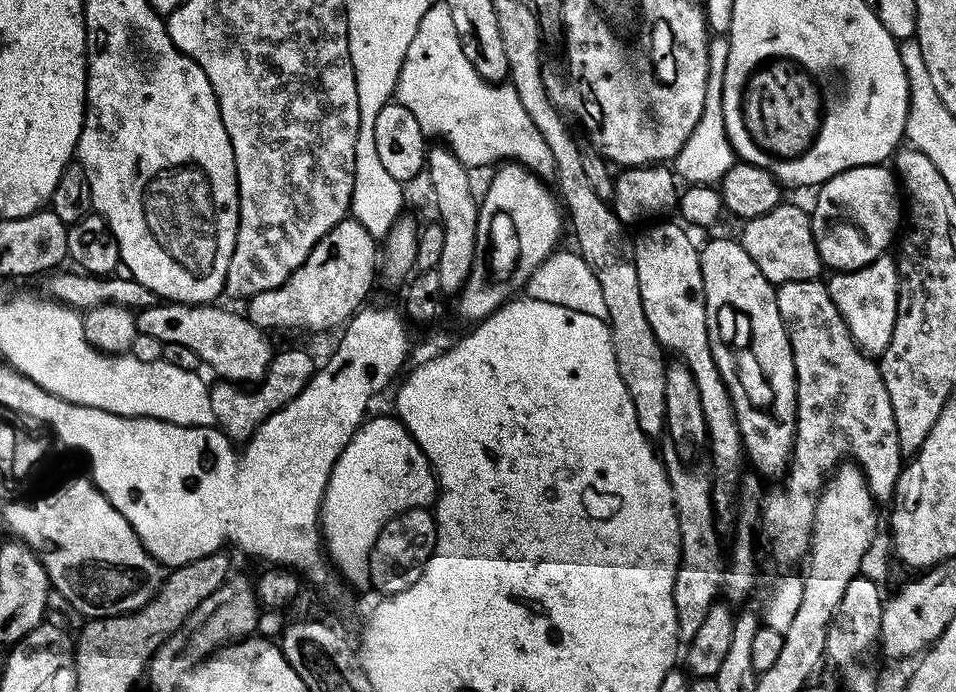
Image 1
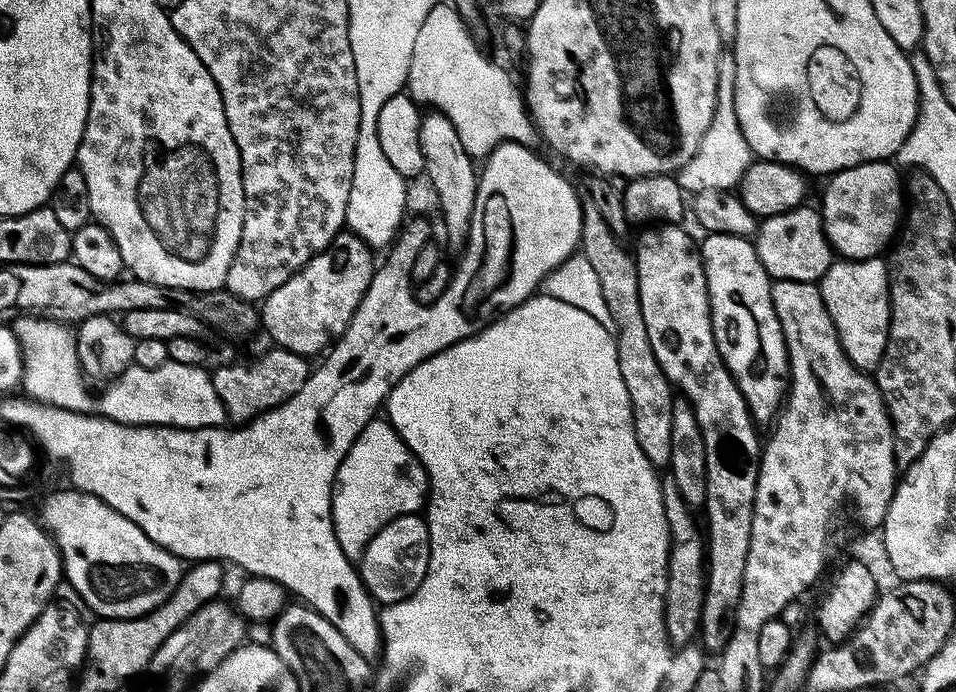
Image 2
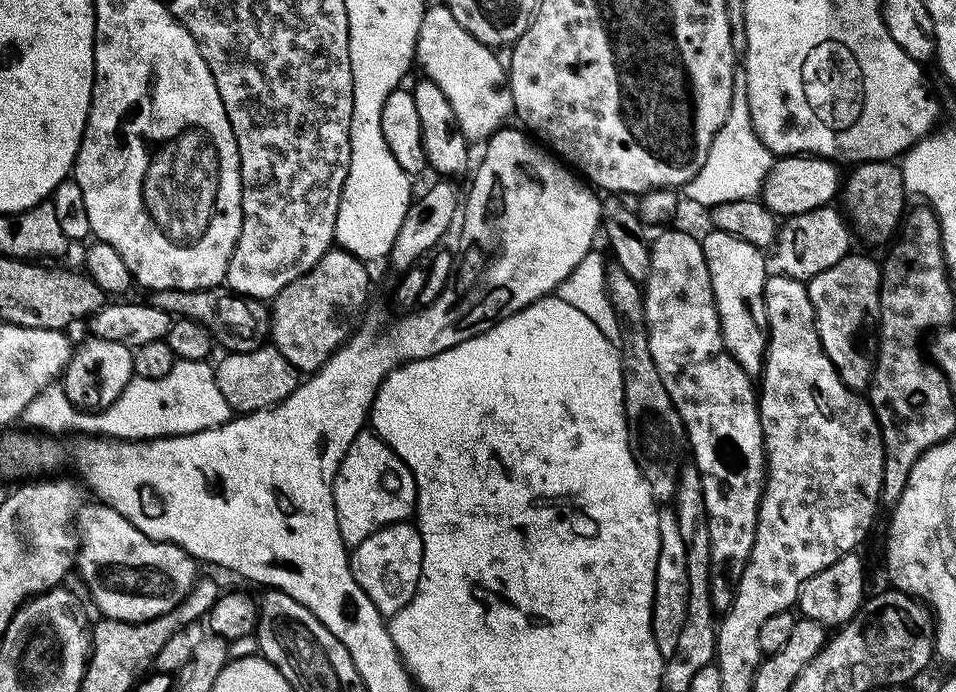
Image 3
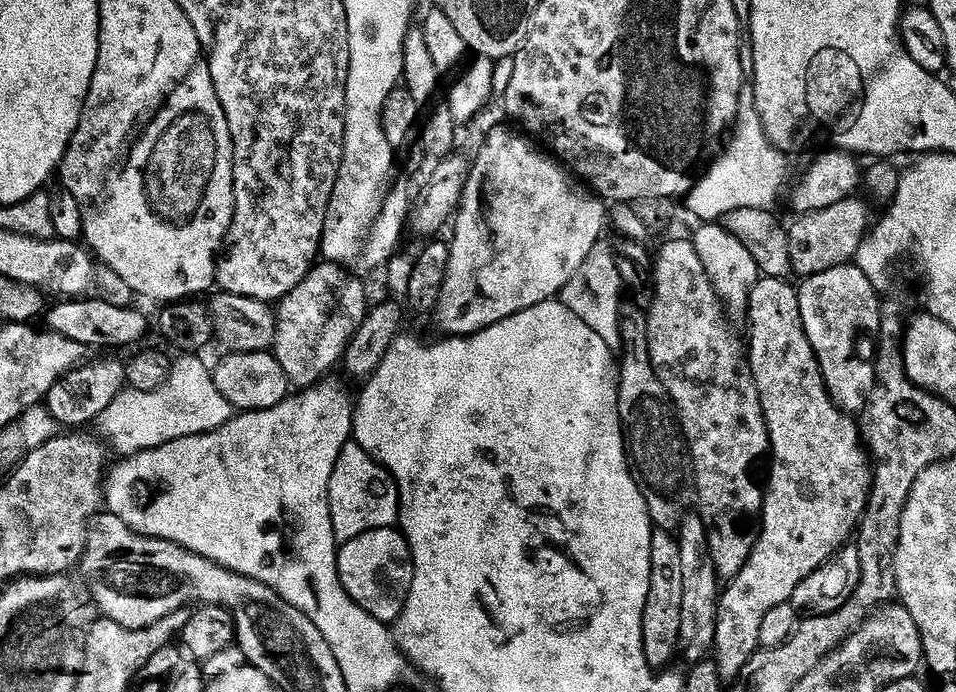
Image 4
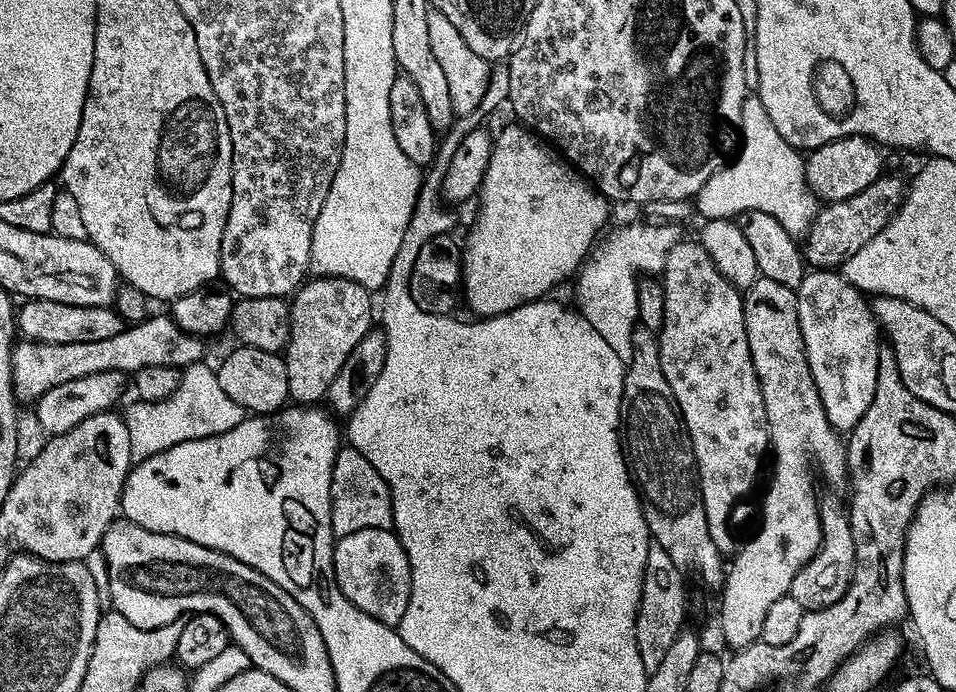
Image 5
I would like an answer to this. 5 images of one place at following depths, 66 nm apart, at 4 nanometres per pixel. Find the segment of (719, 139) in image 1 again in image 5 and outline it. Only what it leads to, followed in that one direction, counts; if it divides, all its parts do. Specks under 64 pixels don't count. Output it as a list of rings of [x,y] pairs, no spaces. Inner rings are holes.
[[[750,94],[742,102],[740,135],[742,143],[734,159],[711,176],[694,197],[701,217],[726,220],[736,218],[744,211],[762,210],[776,218],[792,237],[803,237],[818,213],[818,201],[808,186],[806,160],[784,141],[778,130],[774,130],[774,122],[770,122],[759,95]]]

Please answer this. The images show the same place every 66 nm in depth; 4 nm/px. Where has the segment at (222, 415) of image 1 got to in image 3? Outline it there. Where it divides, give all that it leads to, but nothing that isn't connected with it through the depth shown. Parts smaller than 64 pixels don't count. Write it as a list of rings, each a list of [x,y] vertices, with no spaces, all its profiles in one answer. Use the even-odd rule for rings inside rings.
[[[275,346],[255,348],[249,352],[228,352],[220,361],[215,361],[218,390],[222,390],[222,398],[231,406],[233,413],[261,412],[263,408],[273,408],[283,402],[298,383],[295,368],[282,358]]]

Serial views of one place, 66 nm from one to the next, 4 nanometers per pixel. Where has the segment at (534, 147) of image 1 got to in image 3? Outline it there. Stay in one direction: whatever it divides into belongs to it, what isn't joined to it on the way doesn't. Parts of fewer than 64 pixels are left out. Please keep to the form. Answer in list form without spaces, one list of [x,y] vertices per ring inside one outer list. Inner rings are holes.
[[[436,2],[436,5],[425,7],[422,26],[418,30],[416,39],[416,59],[415,63],[420,64],[420,68],[427,79],[432,80],[446,94],[450,106],[454,106],[454,114],[458,118],[460,128],[468,137],[469,141],[487,141],[493,132],[497,132],[505,123],[507,116],[513,115],[512,95],[508,89],[508,78],[505,65],[499,60],[497,53],[493,49],[478,43],[458,22],[450,10],[444,7],[443,3]]]

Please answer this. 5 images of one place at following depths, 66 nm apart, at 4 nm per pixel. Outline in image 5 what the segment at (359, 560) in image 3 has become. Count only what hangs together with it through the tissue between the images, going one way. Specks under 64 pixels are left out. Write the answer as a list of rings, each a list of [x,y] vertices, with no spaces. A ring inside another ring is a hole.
[[[392,528],[358,530],[339,537],[332,545],[332,561],[336,585],[351,604],[378,622],[399,626],[410,602],[412,567]]]

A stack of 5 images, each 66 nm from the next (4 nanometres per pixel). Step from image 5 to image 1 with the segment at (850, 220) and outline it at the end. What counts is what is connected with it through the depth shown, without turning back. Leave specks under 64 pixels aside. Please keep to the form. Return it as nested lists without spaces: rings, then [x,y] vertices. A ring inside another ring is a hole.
[[[782,202],[758,218],[743,223],[739,241],[750,258],[753,258],[763,276],[774,286],[788,281],[817,279],[824,265],[813,239],[811,217],[794,204]]]

